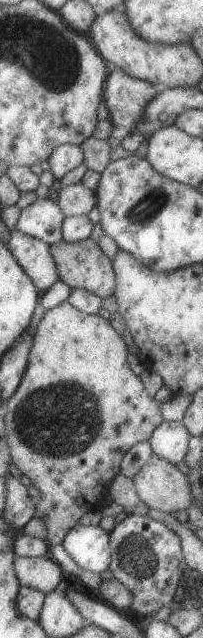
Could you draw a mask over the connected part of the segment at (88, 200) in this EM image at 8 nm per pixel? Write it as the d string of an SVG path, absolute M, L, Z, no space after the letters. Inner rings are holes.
M82 182L62 188L58 196L58 205L65 216L87 215L98 203L96 192L86 188Z

